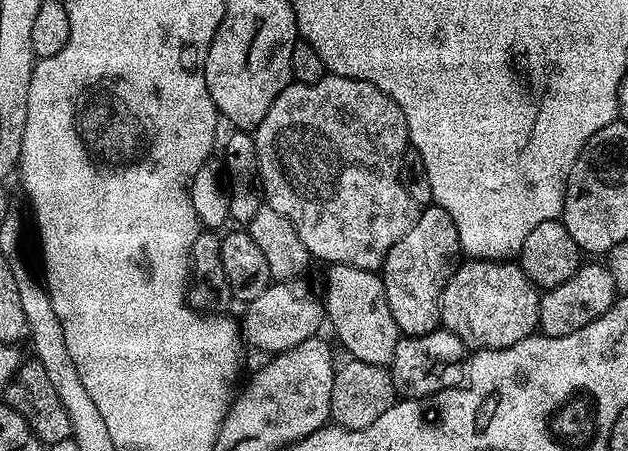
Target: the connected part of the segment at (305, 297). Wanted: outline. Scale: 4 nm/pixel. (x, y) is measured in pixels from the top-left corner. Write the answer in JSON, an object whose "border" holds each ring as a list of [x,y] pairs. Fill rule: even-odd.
{"border":[[[297,277],[274,281],[266,289],[266,293],[261,293],[259,297],[254,297],[254,301],[246,304],[243,308],[242,335],[249,348],[257,347],[260,351],[268,351],[267,353],[279,353],[302,345],[307,339],[313,338],[319,332],[316,330],[319,329],[320,322],[325,322],[326,319],[324,301],[318,293],[316,296],[315,289],[306,280],[307,278]]]}

